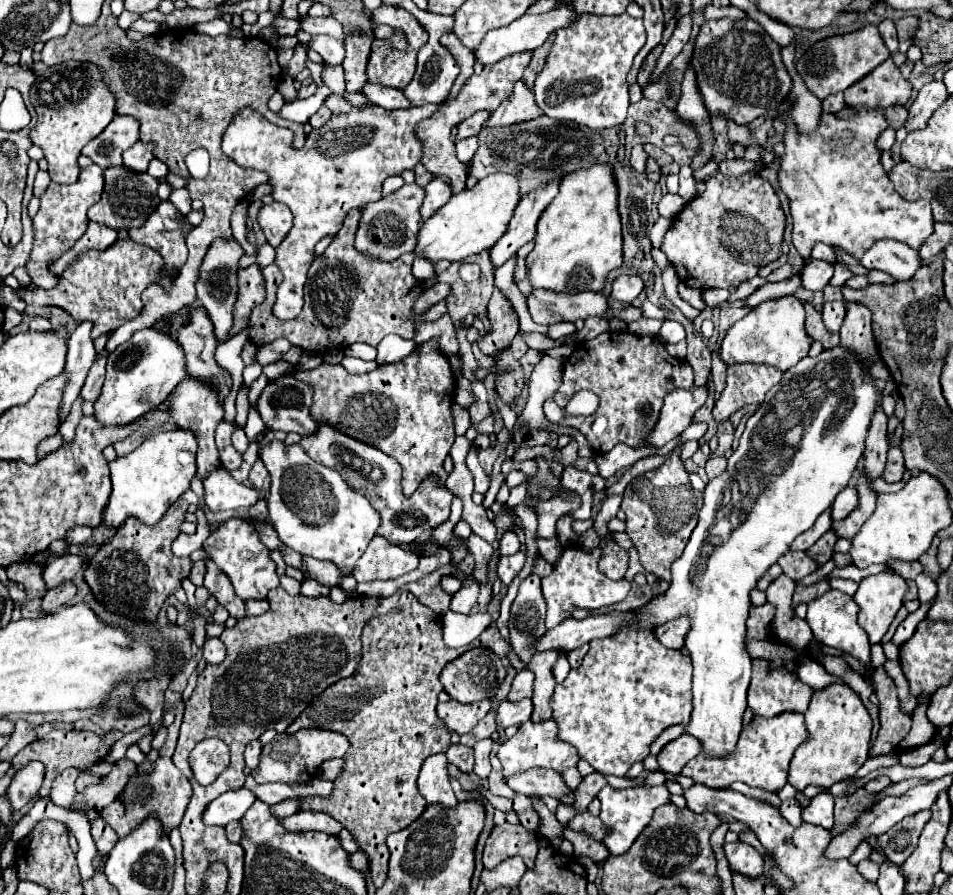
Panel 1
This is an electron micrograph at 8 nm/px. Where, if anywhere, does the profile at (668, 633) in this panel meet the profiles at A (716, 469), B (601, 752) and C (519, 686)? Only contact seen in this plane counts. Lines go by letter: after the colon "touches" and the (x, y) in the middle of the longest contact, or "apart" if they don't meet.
A: apart
B: touches (662, 644)
C: apart

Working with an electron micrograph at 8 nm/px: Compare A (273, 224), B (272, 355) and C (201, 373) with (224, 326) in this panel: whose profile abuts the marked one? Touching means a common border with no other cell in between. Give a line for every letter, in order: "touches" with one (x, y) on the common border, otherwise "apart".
A: apart
B: apart
C: touches (212, 324)

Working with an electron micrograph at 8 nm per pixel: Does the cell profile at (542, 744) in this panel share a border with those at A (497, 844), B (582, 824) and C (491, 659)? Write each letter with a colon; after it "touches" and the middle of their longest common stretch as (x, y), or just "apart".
A: apart
B: apart
C: apart

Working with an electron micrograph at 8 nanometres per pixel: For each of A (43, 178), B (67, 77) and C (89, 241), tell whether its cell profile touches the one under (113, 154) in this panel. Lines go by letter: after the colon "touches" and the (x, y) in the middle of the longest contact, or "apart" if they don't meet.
A: apart
B: touches (97, 134)
C: apart

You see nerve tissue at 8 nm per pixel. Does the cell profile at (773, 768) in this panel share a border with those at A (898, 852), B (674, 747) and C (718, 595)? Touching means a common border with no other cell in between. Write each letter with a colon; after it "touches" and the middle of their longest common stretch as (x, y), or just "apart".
A: apart
B: touches (686, 763)
C: touches (725, 754)

